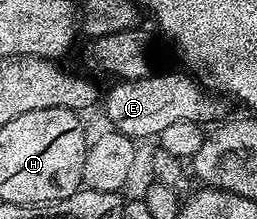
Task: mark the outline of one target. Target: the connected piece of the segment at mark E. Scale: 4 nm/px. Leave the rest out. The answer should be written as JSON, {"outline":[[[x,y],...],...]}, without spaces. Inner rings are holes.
{"outline":[[[150,73],[142,79],[114,82],[112,84],[114,87],[106,95],[104,92],[103,107],[105,103],[105,115],[109,118],[108,126],[112,130],[123,133],[128,139],[134,134],[140,136],[147,133],[157,137],[163,129],[167,129],[167,125],[172,125],[180,119],[208,125],[212,119],[222,118],[220,117],[222,100],[216,94],[206,93],[196,79],[185,73],[157,74]]]}

